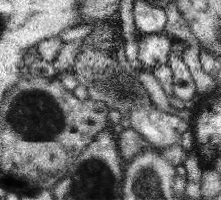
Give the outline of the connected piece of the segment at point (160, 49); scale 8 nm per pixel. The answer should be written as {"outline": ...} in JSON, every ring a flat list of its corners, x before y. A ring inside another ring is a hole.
{"outline":[[164,33,138,36,137,59,144,69,165,65,168,52,171,50,173,39]]}

